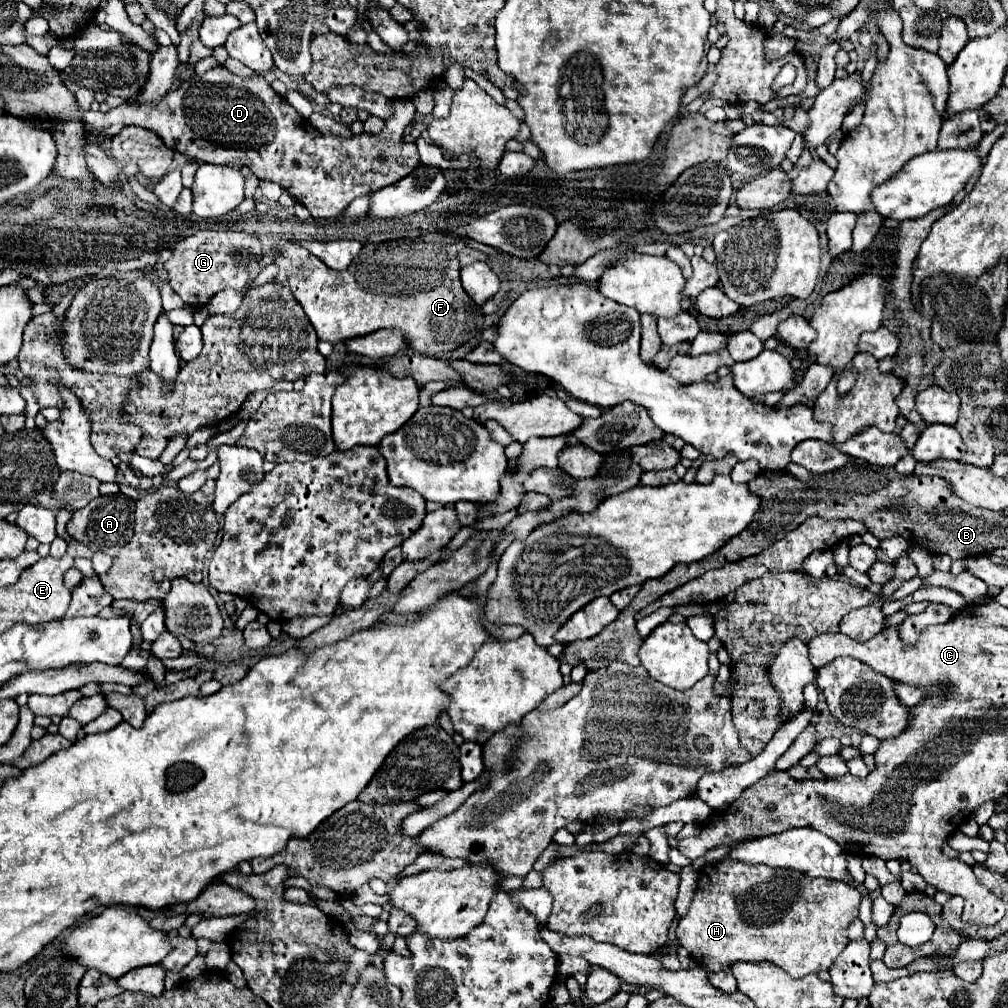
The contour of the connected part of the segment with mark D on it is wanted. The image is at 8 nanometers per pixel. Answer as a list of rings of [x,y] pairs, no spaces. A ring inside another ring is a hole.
[[[217,66],[203,76],[193,76],[191,80],[179,84],[173,92],[167,92],[159,104],[121,104],[119,108],[113,108],[109,112],[79,112],[79,120],[83,122],[83,128],[87,128],[87,140],[89,142],[101,142],[101,138],[113,138],[119,134],[125,126],[143,126],[147,130],[157,132],[163,142],[173,148],[175,152],[181,152],[189,160],[195,162],[209,162],[209,164],[225,164],[233,168],[247,166],[259,180],[269,180],[281,184],[297,202],[301,202],[313,218],[333,218],[339,216],[351,200],[357,196],[365,196],[369,192],[375,192],[377,188],[385,188],[389,184],[395,184],[403,176],[409,176],[419,164],[419,152],[417,146],[401,142],[403,128],[411,124],[415,114],[415,106],[411,100],[395,100],[395,114],[385,120],[385,130],[381,134],[357,134],[351,138],[339,138],[339,136],[325,136],[317,132],[309,120],[299,116],[287,100],[283,100],[263,76],[253,78],[239,78],[231,74],[225,66]]]

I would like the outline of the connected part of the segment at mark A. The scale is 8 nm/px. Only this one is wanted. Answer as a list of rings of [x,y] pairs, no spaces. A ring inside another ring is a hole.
[[[111,494],[111,496],[97,496],[85,508],[75,510],[71,520],[67,522],[67,532],[71,538],[87,544],[93,552],[105,552],[109,556],[117,556],[119,550],[133,538],[133,518],[135,502],[127,496]]]

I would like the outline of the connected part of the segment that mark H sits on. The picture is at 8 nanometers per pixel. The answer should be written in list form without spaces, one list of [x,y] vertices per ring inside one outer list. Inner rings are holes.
[[[721,860],[721,862],[715,862],[715,864],[705,866],[701,870],[701,880],[699,880],[697,890],[695,890],[695,896],[691,900],[691,908],[681,918],[681,922],[677,926],[677,940],[689,952],[689,956],[695,958],[697,964],[705,972],[709,972],[709,974],[711,972],[729,970],[729,966],[735,964],[735,962],[739,962],[739,960],[743,960],[743,962],[761,962],[761,960],[767,960],[767,962],[773,962],[779,968],[783,968],[791,978],[803,978],[807,974],[817,974],[817,972],[829,970],[831,964],[835,962],[835,958],[849,944],[847,928],[857,918],[859,900],[861,900],[861,892],[855,886],[849,886],[849,884],[843,884],[843,882],[837,882],[837,880],[811,880],[811,878],[807,878],[807,876],[803,876],[801,872],[795,872],[795,870],[781,870],[781,868],[779,870],[771,870],[767,866],[749,866],[749,864],[739,864],[735,860]]]

